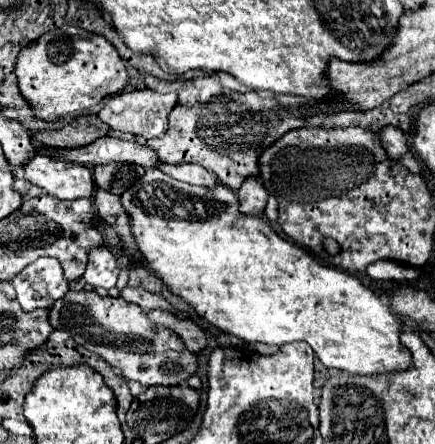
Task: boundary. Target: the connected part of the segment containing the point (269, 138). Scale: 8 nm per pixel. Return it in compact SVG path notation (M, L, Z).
M215 76L183 82L177 88L179 102L169 114L169 130L147 146L167 164L195 162L211 170L233 192L247 178L259 178L259 154L289 130L307 126L307 118L279 106L271 92L229 92Z

